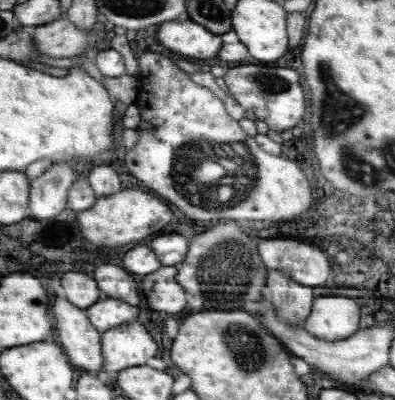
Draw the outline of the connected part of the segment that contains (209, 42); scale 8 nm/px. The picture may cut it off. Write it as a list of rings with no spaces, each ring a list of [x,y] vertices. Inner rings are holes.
[[[191,19],[161,22],[157,39],[173,53],[195,59],[211,59],[217,55],[217,51],[221,51],[221,35],[211,33],[205,26]]]

